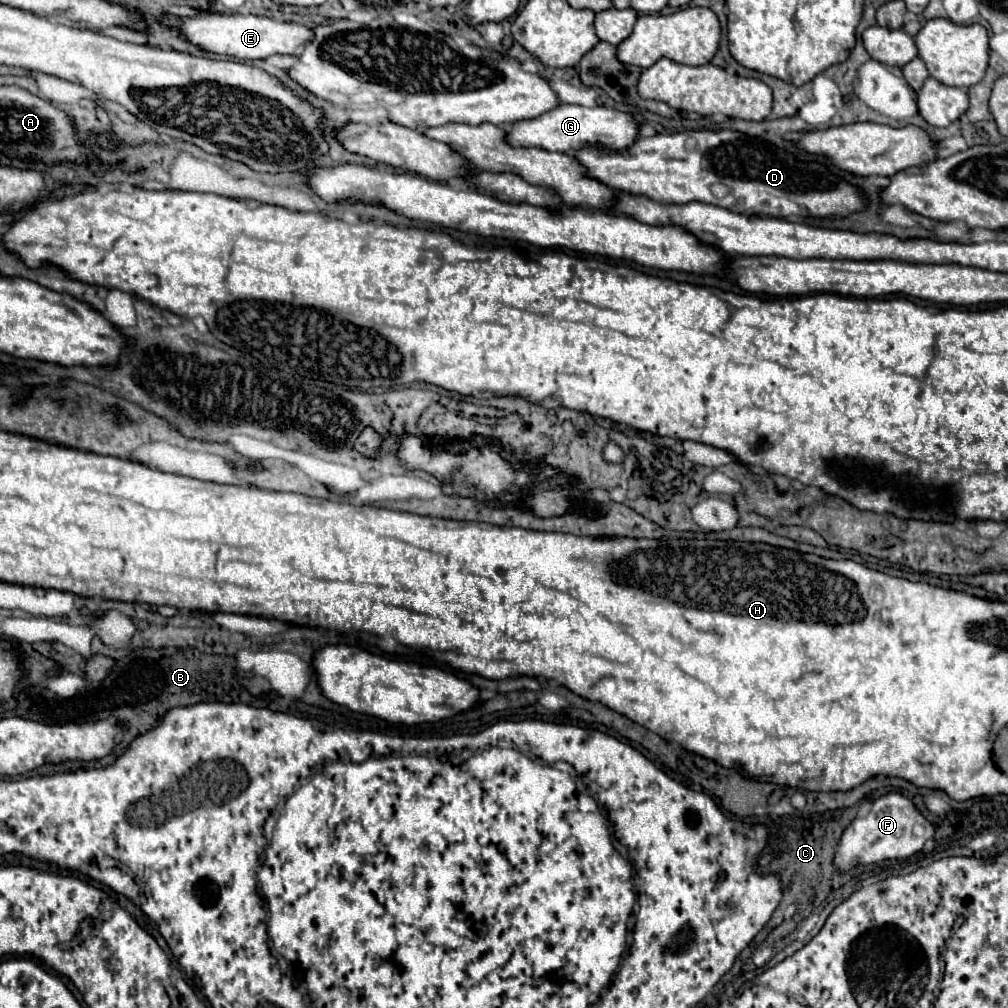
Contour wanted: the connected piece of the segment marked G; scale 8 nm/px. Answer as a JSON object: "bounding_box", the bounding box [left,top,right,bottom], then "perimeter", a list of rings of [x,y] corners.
{"bounding_box":[507,105,639,151],"perimeter":[[[559,105],[537,119],[513,123],[513,131],[507,135],[513,147],[541,147],[547,151],[583,149],[585,145],[601,145],[603,149],[627,149],[639,139],[639,123],[633,113],[623,113],[613,107],[583,107],[583,105]]]}

